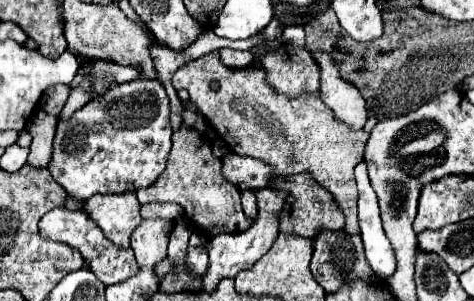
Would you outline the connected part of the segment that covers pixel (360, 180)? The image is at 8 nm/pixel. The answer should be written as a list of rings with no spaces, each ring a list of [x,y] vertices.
[[[361,162],[355,168],[355,178],[359,186],[359,226],[361,226],[361,238],[365,244],[365,254],[377,278],[387,280],[395,272],[397,260],[395,260],[393,246],[387,240],[385,230],[381,226],[377,196],[369,184],[365,162]]]

